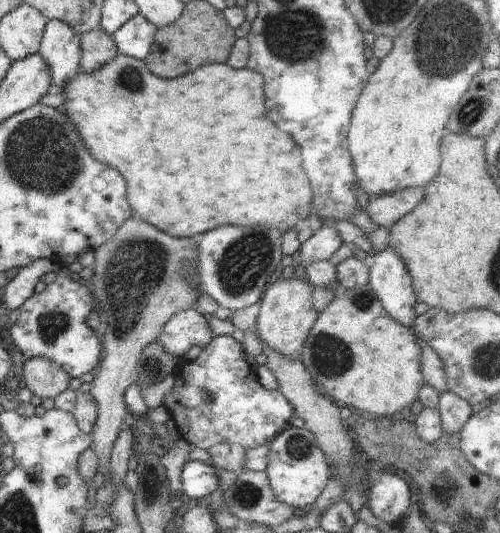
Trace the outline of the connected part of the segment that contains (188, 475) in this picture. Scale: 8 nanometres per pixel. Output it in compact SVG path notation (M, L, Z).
M191 460L182 469L182 492L193 500L211 495L219 487L217 469L199 460Z

